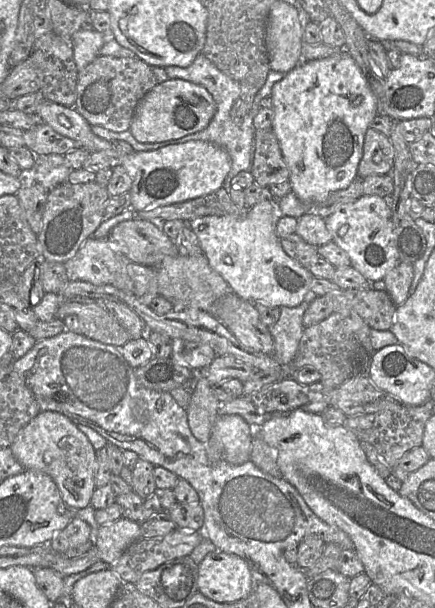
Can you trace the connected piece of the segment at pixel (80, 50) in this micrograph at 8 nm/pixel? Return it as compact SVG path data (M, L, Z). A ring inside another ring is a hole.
M79 29L72 35L72 48L77 70L80 71L92 62L99 54L100 49L112 35L104 35L94 29Z

